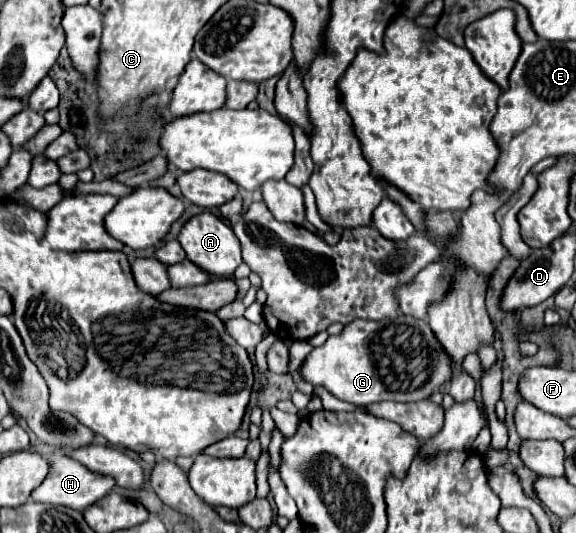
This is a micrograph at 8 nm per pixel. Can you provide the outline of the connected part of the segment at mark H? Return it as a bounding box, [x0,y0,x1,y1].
[32,450,116,510]

